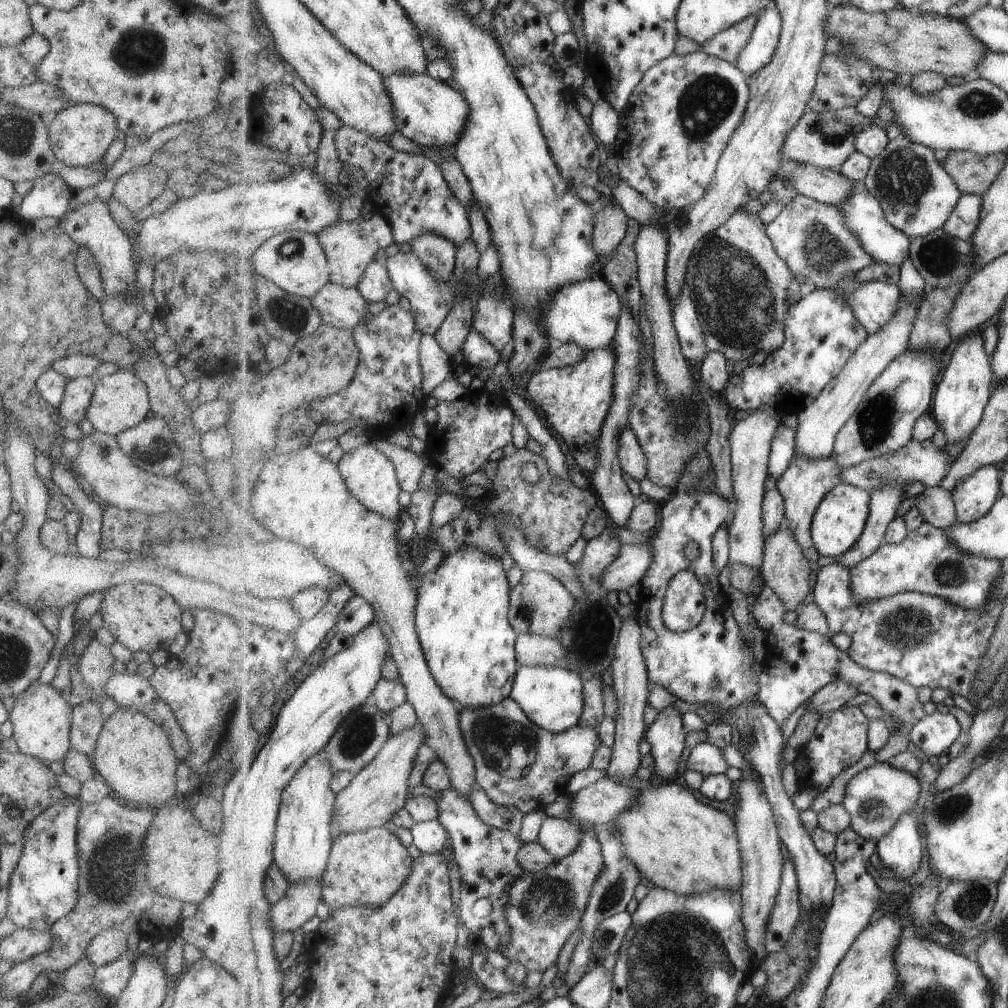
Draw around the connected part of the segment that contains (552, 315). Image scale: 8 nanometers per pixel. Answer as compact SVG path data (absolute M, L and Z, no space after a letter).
M603 276L593 277L592 279L587 279L585 282L576 281L570 285L564 285L563 288L554 293L551 300L544 305L543 312L540 313L540 323L544 326L549 339L555 342L555 344L575 343L586 348L588 351L604 349L611 343L614 343L623 305L624 302L619 293L616 292Z

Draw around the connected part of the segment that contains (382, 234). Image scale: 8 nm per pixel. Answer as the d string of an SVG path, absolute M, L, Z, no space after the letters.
M375 211L367 221L339 219L335 224L324 228L318 237L330 261L331 282L346 287L357 287L367 267L375 260L375 252L394 243L394 232L389 221Z

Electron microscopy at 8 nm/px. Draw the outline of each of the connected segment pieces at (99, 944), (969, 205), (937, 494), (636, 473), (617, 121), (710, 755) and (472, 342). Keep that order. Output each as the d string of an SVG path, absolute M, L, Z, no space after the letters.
M105 929L89 941L84 956L98 967L117 960L125 949L127 949L126 934L117 929Z
M964 194L951 218L943 226L952 237L969 241L974 238L980 218L982 218L983 197L976 194Z
M941 486L925 487L917 498L915 506L933 526L945 530L959 523L953 493L947 489Z
M624 428L619 439L619 456L624 472L637 482L648 478L648 458L632 428Z
M601 96L594 104L594 111L590 116L591 126L600 138L601 145L614 144L619 127L621 126L620 112L605 98Z
M699 743L690 750L687 768L699 772L703 777L727 772L729 764L722 748L709 743Z
M475 330L471 331L471 334L463 343L462 351L466 362L471 365L472 371L475 371L479 366L493 369L501 360L500 350Z

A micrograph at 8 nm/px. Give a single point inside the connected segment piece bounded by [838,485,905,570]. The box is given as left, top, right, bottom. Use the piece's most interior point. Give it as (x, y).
(883, 507)

